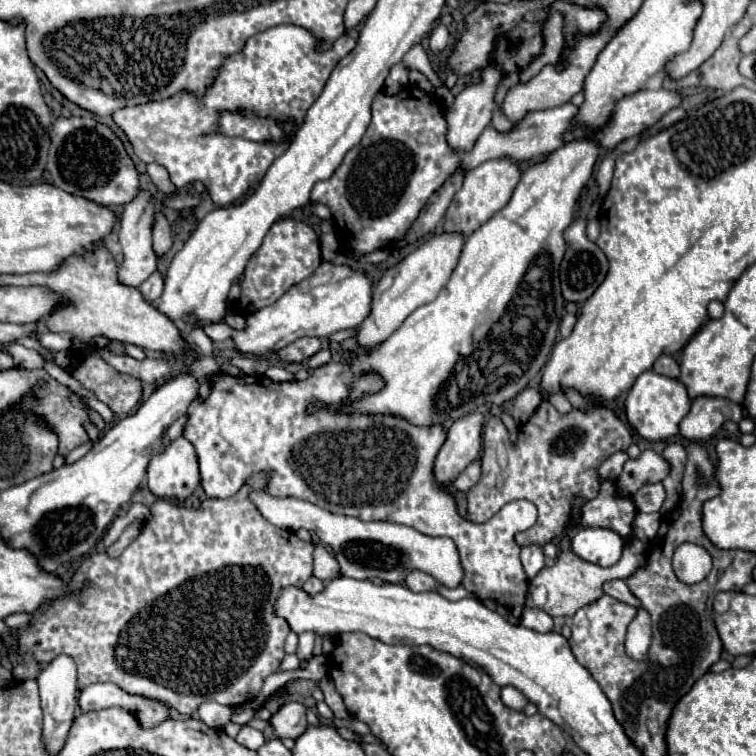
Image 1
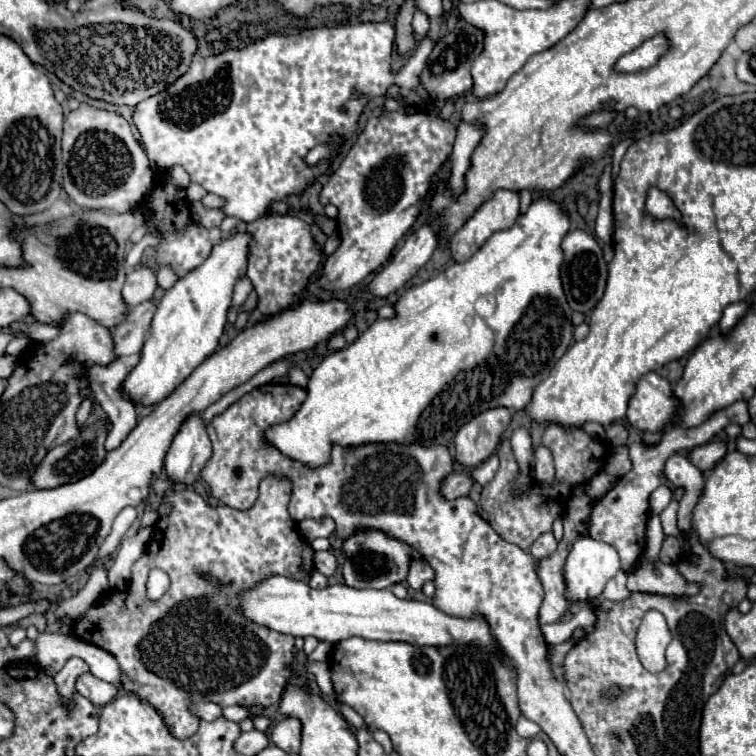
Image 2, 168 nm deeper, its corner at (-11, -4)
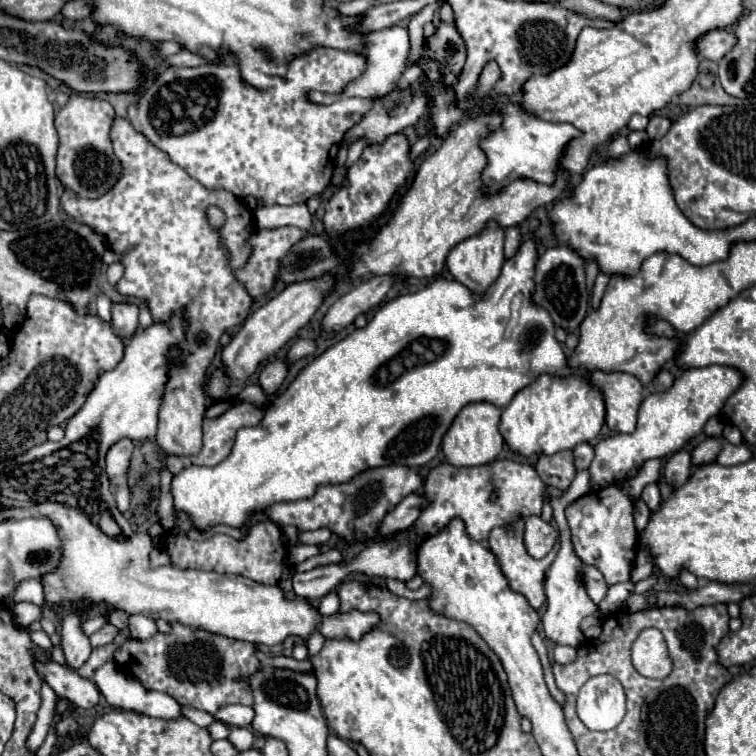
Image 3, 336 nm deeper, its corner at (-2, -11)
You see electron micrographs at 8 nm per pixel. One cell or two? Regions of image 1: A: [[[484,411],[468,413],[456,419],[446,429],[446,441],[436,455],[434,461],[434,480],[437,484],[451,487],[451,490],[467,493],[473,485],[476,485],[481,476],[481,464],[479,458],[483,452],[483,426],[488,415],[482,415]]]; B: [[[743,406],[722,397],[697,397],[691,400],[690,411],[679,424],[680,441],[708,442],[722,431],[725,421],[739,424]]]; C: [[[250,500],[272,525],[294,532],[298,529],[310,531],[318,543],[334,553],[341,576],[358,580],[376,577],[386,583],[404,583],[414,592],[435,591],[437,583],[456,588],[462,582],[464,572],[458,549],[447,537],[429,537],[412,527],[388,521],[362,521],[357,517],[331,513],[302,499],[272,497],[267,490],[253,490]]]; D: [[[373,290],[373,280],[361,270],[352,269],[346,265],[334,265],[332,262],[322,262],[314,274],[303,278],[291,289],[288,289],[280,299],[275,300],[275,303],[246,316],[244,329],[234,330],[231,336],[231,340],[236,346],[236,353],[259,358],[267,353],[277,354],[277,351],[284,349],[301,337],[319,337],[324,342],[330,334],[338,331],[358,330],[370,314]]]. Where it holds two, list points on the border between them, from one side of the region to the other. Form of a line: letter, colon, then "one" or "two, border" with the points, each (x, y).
A: two, border (478, 460), (470, 462), (451, 481), (451, 488)
B: one
C: two, border (404, 582), (405, 577), (414, 568), (427, 572), (437, 582)
D: one

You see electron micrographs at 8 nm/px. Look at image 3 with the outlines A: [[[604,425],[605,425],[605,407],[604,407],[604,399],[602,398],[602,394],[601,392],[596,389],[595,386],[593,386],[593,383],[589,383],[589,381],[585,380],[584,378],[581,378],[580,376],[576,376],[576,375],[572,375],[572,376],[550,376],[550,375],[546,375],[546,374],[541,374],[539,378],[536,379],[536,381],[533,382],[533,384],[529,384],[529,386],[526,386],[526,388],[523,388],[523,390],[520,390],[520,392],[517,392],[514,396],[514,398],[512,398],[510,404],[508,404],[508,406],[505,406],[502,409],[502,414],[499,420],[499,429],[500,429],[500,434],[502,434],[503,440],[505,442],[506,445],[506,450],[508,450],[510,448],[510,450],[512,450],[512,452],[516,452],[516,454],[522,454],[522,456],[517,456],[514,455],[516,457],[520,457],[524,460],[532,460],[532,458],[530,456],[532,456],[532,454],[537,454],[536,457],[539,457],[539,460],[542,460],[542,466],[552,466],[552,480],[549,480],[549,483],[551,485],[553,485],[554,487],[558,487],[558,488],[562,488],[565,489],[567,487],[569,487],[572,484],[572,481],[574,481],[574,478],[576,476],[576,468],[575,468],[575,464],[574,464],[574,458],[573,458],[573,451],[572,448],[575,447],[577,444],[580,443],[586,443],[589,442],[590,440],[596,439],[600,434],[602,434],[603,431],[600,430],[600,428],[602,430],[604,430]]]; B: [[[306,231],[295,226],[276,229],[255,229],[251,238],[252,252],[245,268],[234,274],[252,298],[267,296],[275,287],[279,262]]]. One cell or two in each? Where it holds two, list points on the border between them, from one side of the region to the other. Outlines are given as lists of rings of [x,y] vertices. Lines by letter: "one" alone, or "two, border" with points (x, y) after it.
A: two, border (571, 449), (568, 447), (551, 455), (541, 454), (538, 456)
B: one

